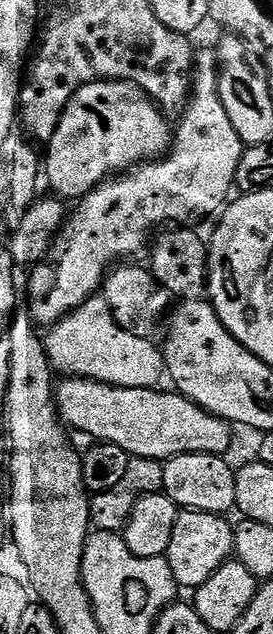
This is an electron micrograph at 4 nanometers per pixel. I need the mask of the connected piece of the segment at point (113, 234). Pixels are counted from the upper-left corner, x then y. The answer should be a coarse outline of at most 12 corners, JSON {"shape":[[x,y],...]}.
{"shape":[[197,49],[168,153],[75,203],[31,267],[48,328],[157,228],[229,201],[246,147]]}

